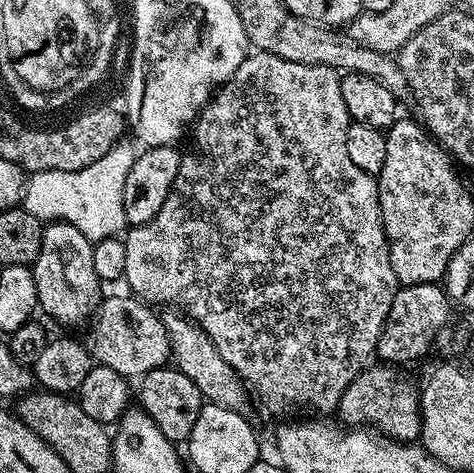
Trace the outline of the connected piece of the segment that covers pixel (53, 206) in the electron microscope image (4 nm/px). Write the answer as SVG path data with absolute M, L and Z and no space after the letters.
M116 143L105 157L93 161L93 165L85 165L80 171L34 172L23 188L22 207L38 219L73 225L92 241L116 238L128 226L123 204L125 177L129 177L137 154L136 148L128 143Z

